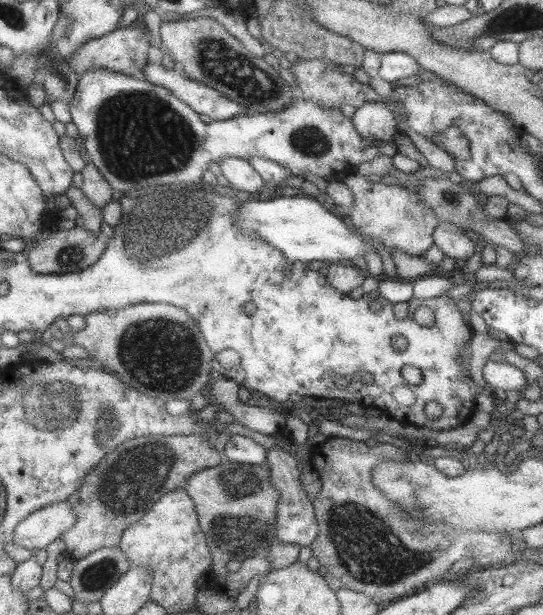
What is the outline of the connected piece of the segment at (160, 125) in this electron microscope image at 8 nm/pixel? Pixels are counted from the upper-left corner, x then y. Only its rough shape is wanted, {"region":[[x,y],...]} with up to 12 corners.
{"region":[[88,68],[68,103],[123,193],[266,158],[344,180],[368,141],[298,92],[204,123],[168,89]]}

